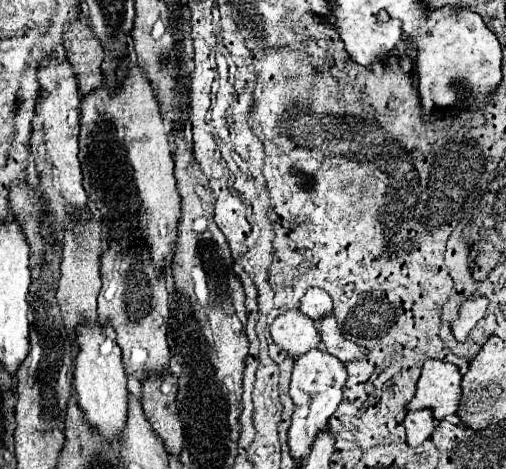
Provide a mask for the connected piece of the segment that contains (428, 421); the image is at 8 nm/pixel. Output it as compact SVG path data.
M429 409L411 411L411 413L407 413L403 425L407 429L407 443L411 447L417 447L425 439L429 439L433 433L433 411L429 411Z

